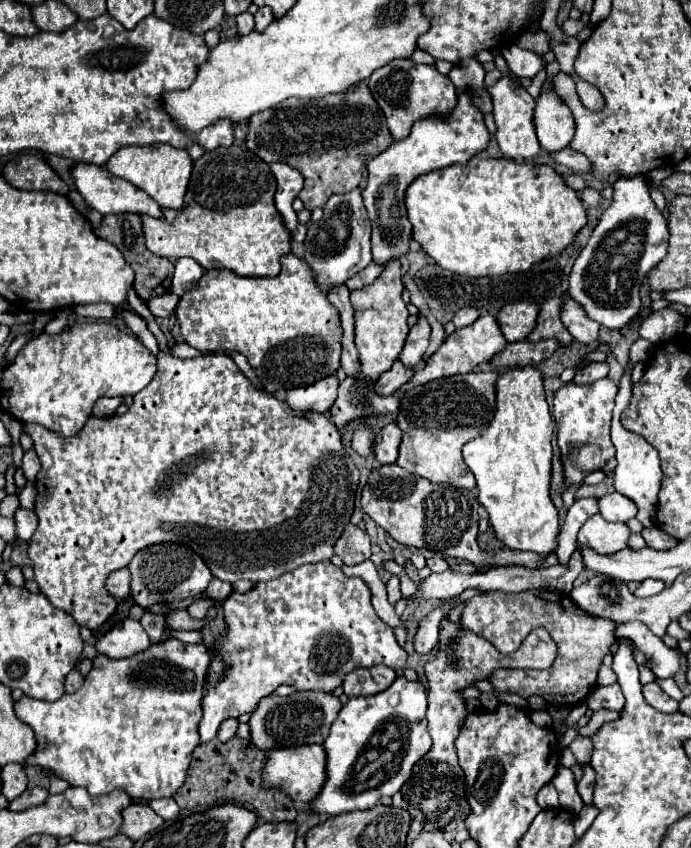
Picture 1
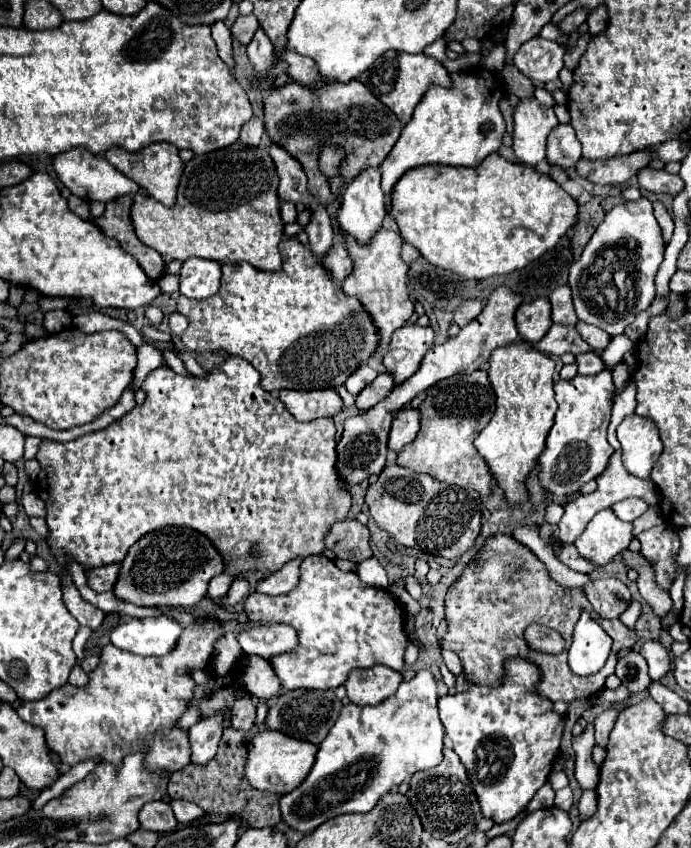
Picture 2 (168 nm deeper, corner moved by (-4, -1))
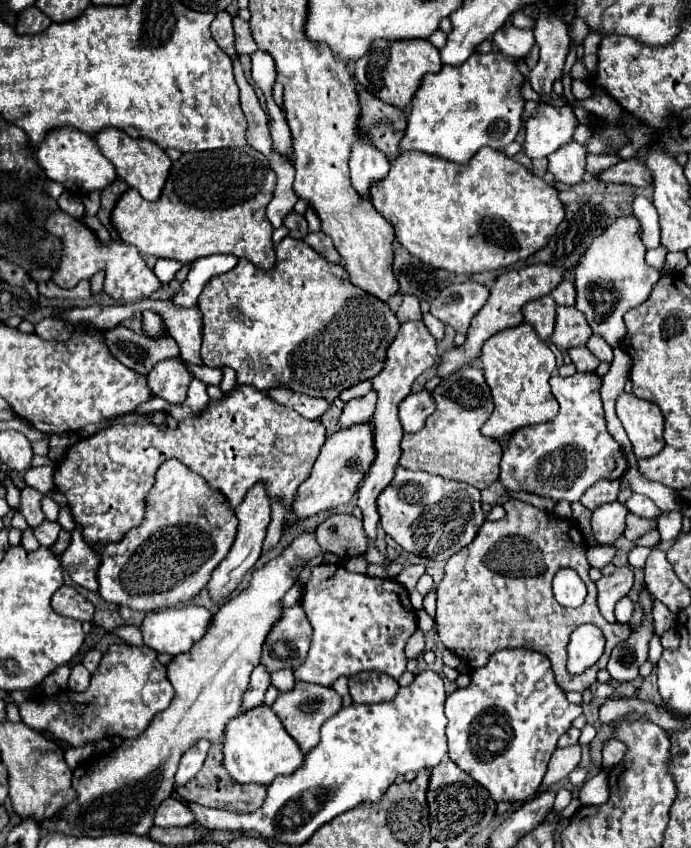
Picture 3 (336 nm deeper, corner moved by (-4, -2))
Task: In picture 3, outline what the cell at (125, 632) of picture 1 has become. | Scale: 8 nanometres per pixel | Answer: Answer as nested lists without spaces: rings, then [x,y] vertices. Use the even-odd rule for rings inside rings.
[[[197,605],[169,607],[169,609],[159,609],[159,611],[145,615],[139,629],[141,629],[141,635],[143,635],[143,643],[149,649],[155,649],[157,653],[179,655],[183,651],[189,651],[205,635],[205,627],[211,621],[211,617],[213,617],[213,613],[209,609],[197,607]]]

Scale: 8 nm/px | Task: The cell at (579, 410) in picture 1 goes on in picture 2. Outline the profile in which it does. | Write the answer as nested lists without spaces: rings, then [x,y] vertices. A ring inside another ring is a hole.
[[[601,370],[595,376],[575,376],[571,380],[555,382],[555,394],[559,410],[555,414],[553,428],[549,430],[545,450],[535,466],[541,486],[553,496],[567,498],[579,494],[581,486],[595,480],[607,468],[613,454],[607,442],[607,426],[611,420],[611,372]]]

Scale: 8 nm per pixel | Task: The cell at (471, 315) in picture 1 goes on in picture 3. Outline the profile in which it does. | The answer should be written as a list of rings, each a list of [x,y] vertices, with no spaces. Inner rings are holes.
[[[459,283],[443,289],[439,297],[431,303],[431,313],[451,325],[455,331],[465,333],[469,329],[469,321],[477,315],[477,311],[485,305],[489,291],[479,283]]]

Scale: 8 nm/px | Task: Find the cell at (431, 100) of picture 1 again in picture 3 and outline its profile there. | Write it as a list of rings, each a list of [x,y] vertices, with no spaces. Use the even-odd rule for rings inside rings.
[[[379,41],[371,45],[371,51],[367,51],[367,55],[363,59],[359,59],[357,63],[357,71],[355,71],[355,79],[357,83],[365,89],[371,91],[375,97],[379,97],[381,101],[405,111],[405,107],[411,105],[415,91],[421,85],[421,79],[425,73],[439,73],[443,63],[439,57],[439,49],[435,49],[429,41],[411,41],[411,43],[387,43],[387,41]]]

